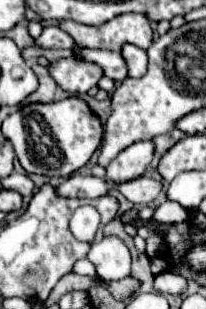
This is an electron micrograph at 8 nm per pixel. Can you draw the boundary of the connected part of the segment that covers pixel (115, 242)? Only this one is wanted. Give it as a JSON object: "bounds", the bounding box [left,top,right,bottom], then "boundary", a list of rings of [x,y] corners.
{"bounds":[88,236,132,282],"boundary":[[[106,236],[102,242],[92,244],[88,260],[96,266],[96,274],[104,282],[130,276],[132,256],[128,246],[118,236]]]}

